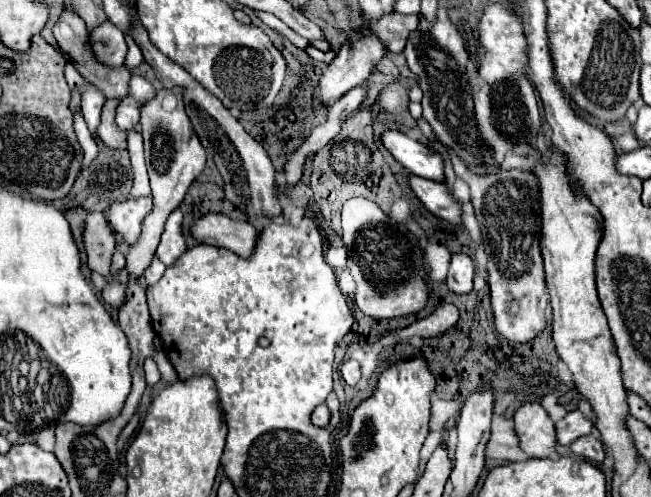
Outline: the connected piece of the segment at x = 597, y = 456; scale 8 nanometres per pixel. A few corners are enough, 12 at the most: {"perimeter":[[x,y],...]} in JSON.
{"perimeter":[[592,434],[570,444],[574,454],[586,460],[604,460],[604,446]]}

